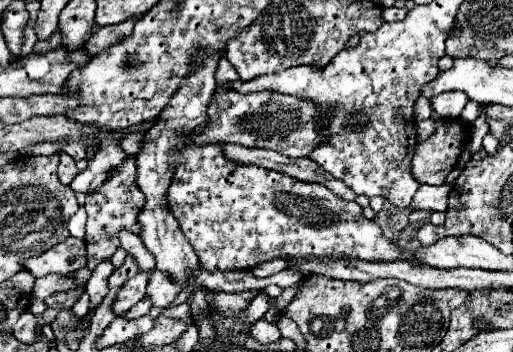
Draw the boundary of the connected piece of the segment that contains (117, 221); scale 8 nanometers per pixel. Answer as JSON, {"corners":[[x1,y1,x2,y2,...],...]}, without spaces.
{"corners":[[128,156,124,160,124,166,120,166,120,170,112,170,112,174,108,174,108,182,104,182,104,186,100,186,100,190,86,194,88,222,86,222,84,240,86,240,90,270,94,270,100,260,110,258,114,254,114,250,120,246,120,242,116,238,116,232,120,228,140,234,140,224,136,220,138,214,130,214,130,212,138,212,142,208,142,202,144,202,144,196,142,196,140,188,136,186,136,158,134,156]]}

